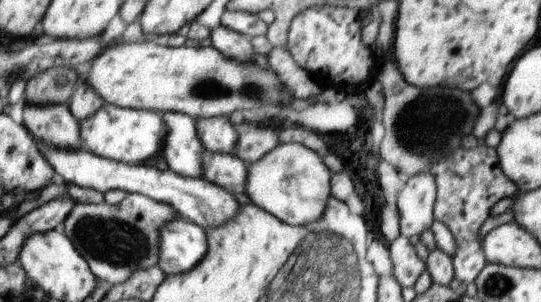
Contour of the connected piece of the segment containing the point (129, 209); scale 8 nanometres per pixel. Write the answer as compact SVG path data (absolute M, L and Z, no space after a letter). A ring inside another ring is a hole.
M128 193L128 196L116 205L108 204L105 200L100 203L76 203L74 210L64 220L64 232L98 278L112 285L120 285L124 284L136 269L157 265L160 226L178 216L175 209L171 209L164 202L150 200L138 193Z

